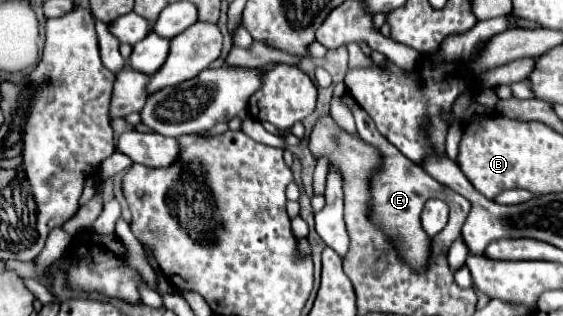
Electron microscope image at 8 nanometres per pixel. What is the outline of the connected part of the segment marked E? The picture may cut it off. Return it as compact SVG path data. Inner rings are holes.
M356 103L352 105L352 115L354 115L354 121L356 121L358 135L366 143L372 143L374 147L378 147L382 151L382 167L374 175L374 181L372 181L372 199L368 215L390 237L390 241L394 243L394 246L398 249L400 255L404 257L404 260L412 265L414 271L422 271L430 256L429 250L432 249L433 257L446 254L450 245L456 240L456 237L460 237L460 229L462 229L464 219L468 217L468 211L470 211L470 201L466 201L462 195L458 195L450 187L440 185L422 167L416 167L408 157L404 157L392 143L388 143L388 139L384 139L380 135L380 131L376 131L376 125L372 123L370 115L360 105L356 105ZM428 197L444 199L448 203L448 207L450 207L448 223L433 238L432 244L430 244L431 240L422 229L420 223L420 214Z

